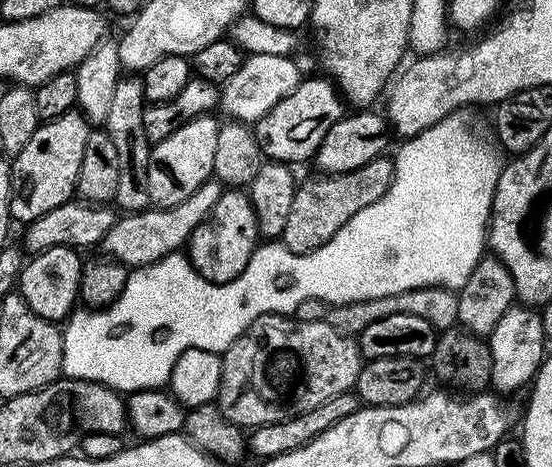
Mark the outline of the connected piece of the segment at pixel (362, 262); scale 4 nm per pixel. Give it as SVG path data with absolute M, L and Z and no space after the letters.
M449 114L421 134L410 136L404 142L407 144L393 155L395 176L387 192L376 203L368 203L357 217L337 229L335 236L315 251L298 255L282 242L264 242L256 246L243 272L228 283L210 283L198 275L183 253L166 255L148 267L134 268L128 274L121 297L109 306L71 312L62 328L63 375L68 379L103 383L120 393L163 389L170 384L173 365L177 365L177 357L181 357L185 349L227 351L254 319L262 315L293 313L301 301L319 299L325 305L357 305L369 295L376 299L418 287L463 287L489 243L491 202L501 167L495 164L490 149L467 128L461 116Z

